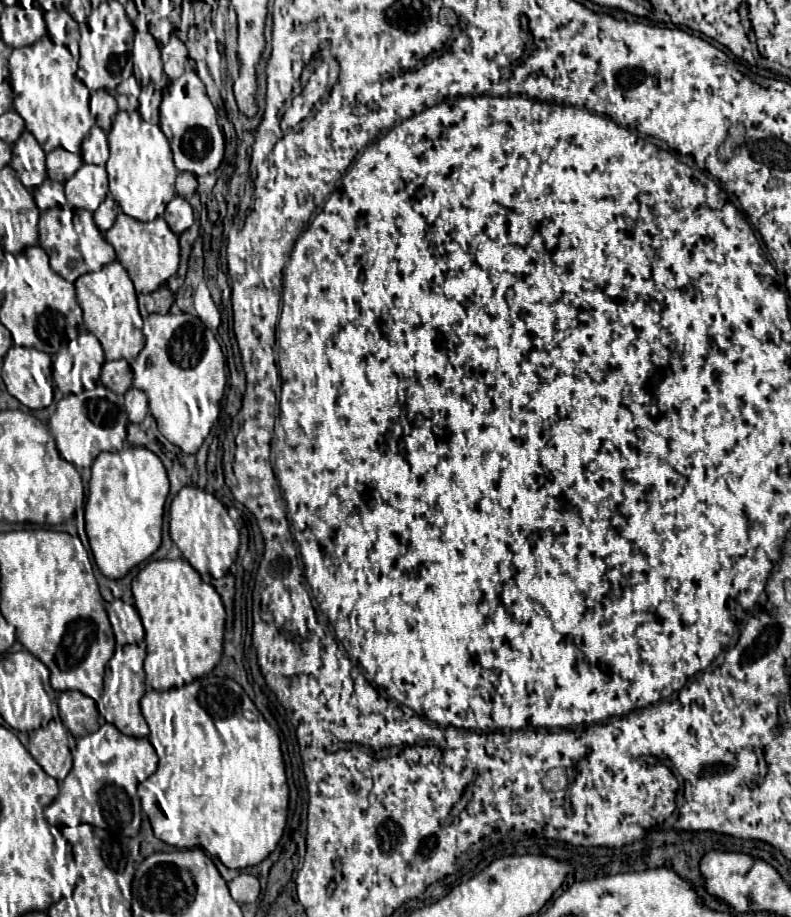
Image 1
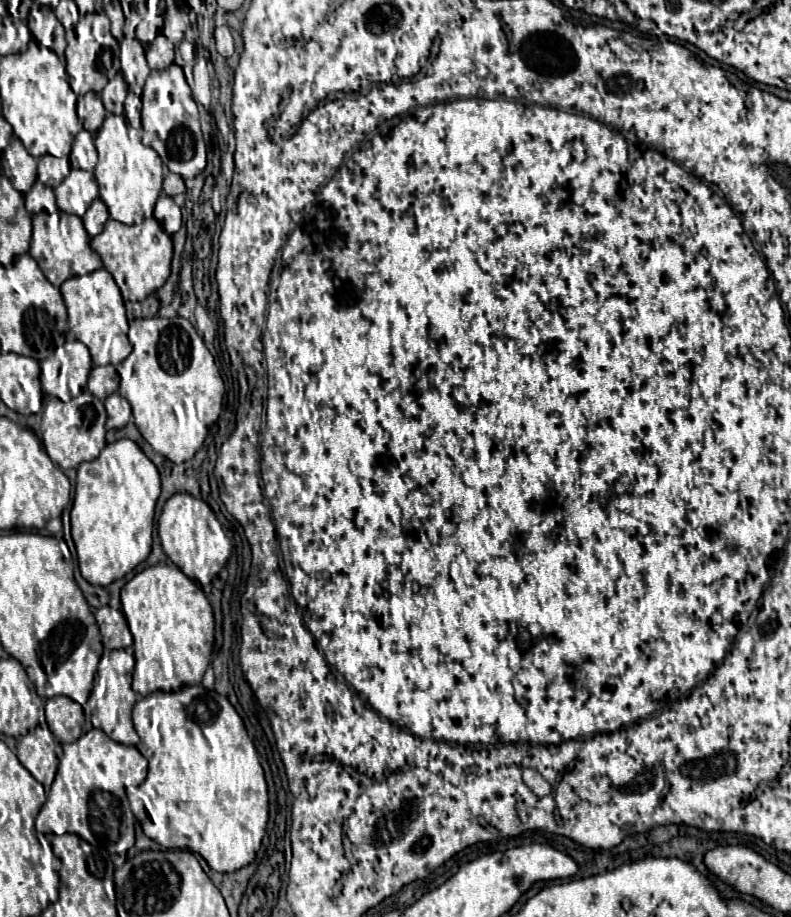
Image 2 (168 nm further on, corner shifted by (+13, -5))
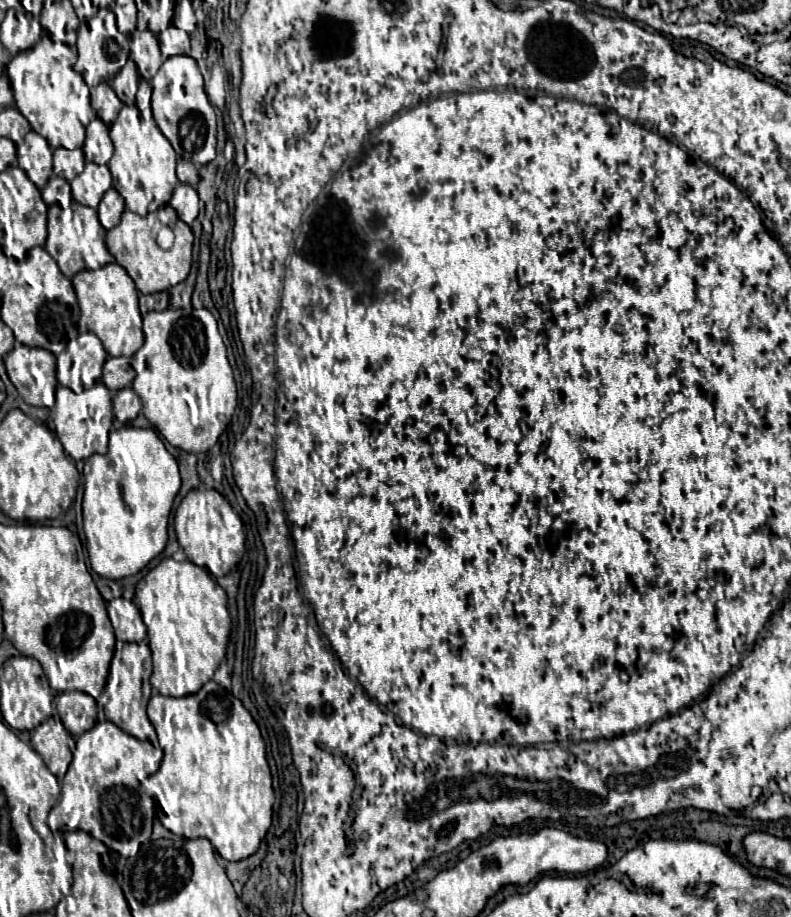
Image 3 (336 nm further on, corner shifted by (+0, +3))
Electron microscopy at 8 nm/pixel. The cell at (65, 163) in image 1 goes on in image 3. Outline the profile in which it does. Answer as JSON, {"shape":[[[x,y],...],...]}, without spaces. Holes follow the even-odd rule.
{"shape":[[[55,149],[53,151],[53,171],[55,175],[71,181],[75,179],[75,175],[79,175],[83,171],[83,165],[85,165],[85,159],[83,159],[83,151],[81,149]]]}

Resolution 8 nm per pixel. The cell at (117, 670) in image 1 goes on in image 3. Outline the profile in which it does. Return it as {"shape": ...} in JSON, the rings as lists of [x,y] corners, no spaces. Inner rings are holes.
{"shape":[[[116,641],[113,654],[111,655],[112,660],[106,686],[96,700],[98,721],[111,721],[117,727],[121,727],[125,733],[129,733],[137,739],[151,741],[155,745],[157,735],[155,735],[155,729],[153,729],[153,725],[151,725],[151,721],[145,713],[147,701],[151,697],[151,685],[149,685],[151,651],[149,651],[148,643],[146,641],[143,641],[143,643]]]}

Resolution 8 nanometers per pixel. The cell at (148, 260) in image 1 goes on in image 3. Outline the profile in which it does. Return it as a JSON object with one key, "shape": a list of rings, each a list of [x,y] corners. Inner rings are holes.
{"shape":[[[164,205],[155,212],[145,216],[125,211],[121,217],[121,223],[107,231],[105,237],[107,249],[115,257],[115,261],[125,267],[129,277],[135,281],[137,289],[143,295],[165,291],[177,283],[181,283],[191,269],[191,249],[193,249],[193,233],[189,225],[185,225],[181,219],[177,219],[175,210],[170,205]],[[163,226],[169,226],[175,233],[175,243],[171,249],[161,249],[157,245],[157,233]]]}

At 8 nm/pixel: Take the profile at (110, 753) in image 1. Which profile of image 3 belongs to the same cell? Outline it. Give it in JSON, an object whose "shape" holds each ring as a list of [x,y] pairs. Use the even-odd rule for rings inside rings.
{"shape":[[[111,721],[97,723],[77,737],[71,767],[61,783],[61,799],[47,818],[51,831],[87,831],[125,857],[137,853],[145,819],[141,781],[159,769],[163,757],[158,738],[155,745],[139,740],[145,739],[127,735]]]}

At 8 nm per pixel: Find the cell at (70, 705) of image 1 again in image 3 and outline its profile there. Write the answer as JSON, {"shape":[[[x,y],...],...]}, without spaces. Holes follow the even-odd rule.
{"shape":[[[65,691],[55,697],[59,717],[71,735],[81,735],[97,723],[95,699],[83,691]]]}

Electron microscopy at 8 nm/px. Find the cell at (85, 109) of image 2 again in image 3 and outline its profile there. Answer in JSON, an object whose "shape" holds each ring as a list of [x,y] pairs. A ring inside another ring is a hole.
{"shape":[[[99,83],[97,87],[91,87],[91,107],[95,109],[97,117],[103,123],[111,125],[115,121],[115,115],[123,107],[123,103],[115,95],[115,91],[109,87],[109,83]]]}

